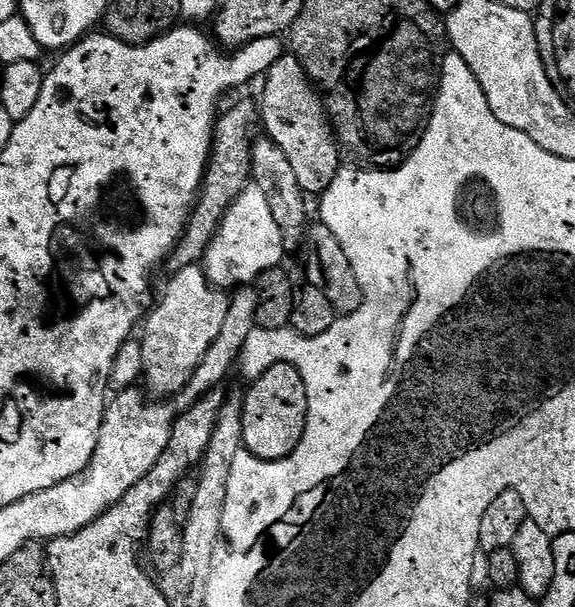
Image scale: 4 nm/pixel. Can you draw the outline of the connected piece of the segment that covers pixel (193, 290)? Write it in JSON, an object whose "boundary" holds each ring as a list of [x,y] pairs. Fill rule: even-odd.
{"boundary":[[[201,267],[185,268],[173,273],[169,279],[158,305],[156,300],[141,329],[144,384],[146,382],[145,387],[158,398],[170,398],[166,396],[181,393],[185,388],[200,366],[200,358],[208,354],[208,346],[216,342],[224,318],[228,318],[230,305],[230,296],[223,289],[214,287]]]}

